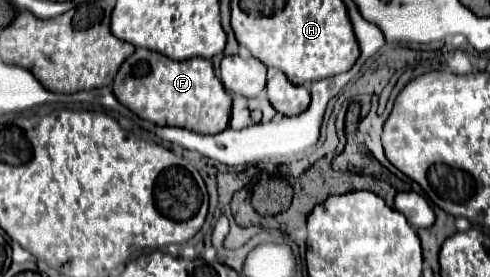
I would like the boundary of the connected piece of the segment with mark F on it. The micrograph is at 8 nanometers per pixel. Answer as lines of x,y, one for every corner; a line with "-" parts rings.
137,48
119,68
113,82
113,94
139,118
163,126
183,126
201,134
219,134
229,126
231,118
231,98
215,76
213,64
205,58
177,62
153,50

